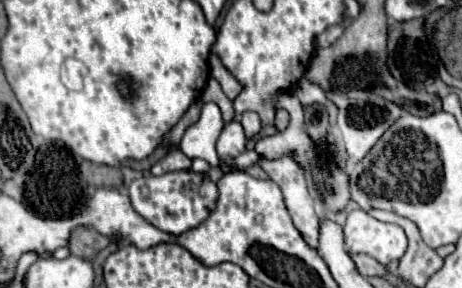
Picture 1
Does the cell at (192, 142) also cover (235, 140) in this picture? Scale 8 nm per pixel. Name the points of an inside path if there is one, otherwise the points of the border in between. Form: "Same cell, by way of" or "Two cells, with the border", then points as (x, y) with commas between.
Two cells, with the border (221, 162), (216, 150), (216, 144), (218, 138), (220, 137), (220, 134), (222, 133), (222, 130), (224, 129), (225, 123)

